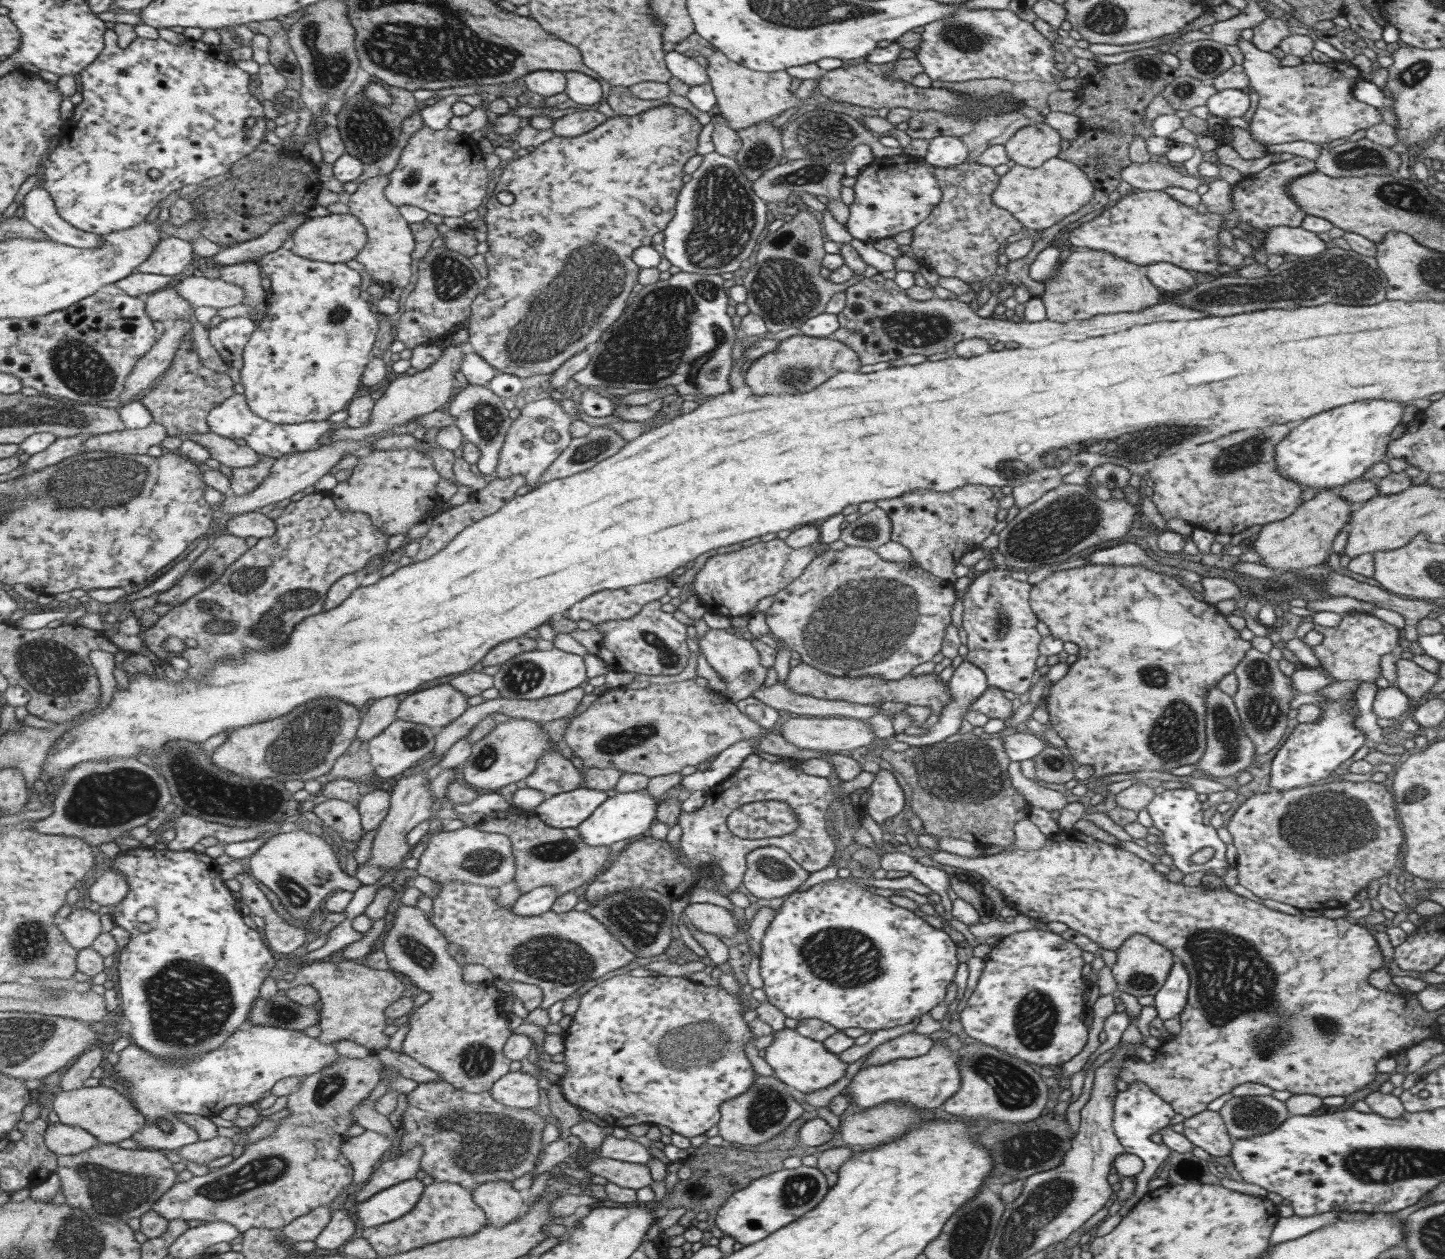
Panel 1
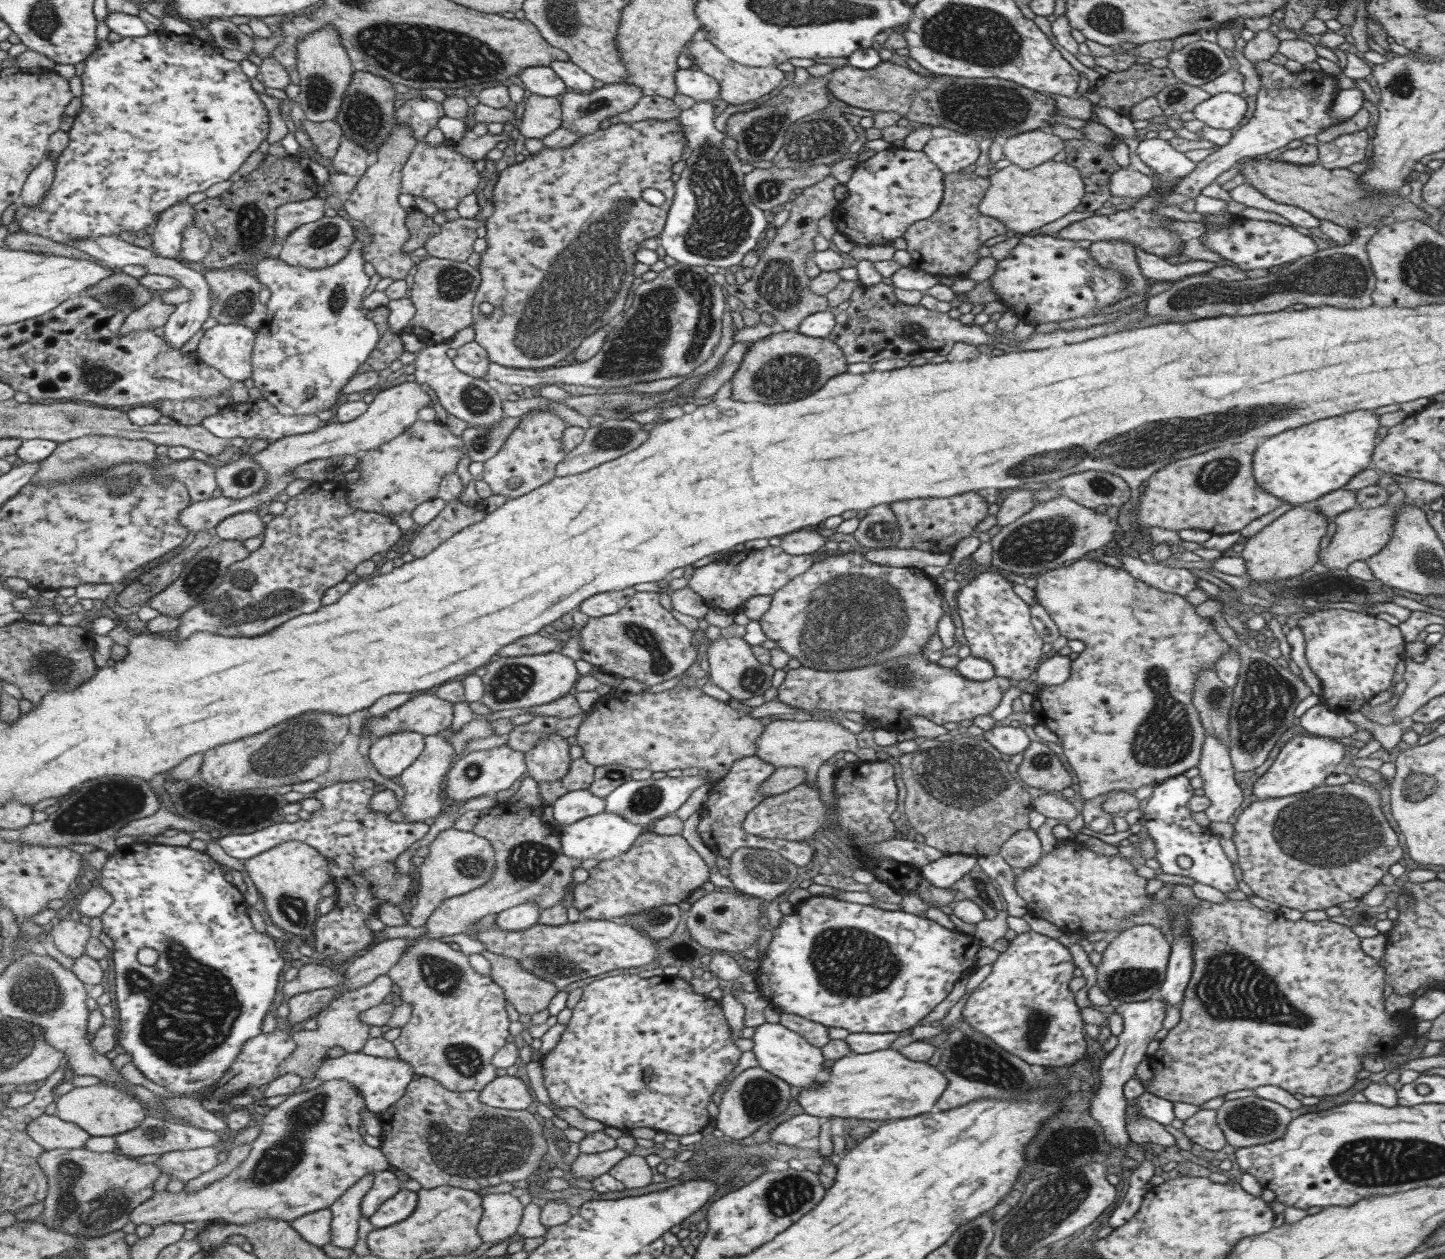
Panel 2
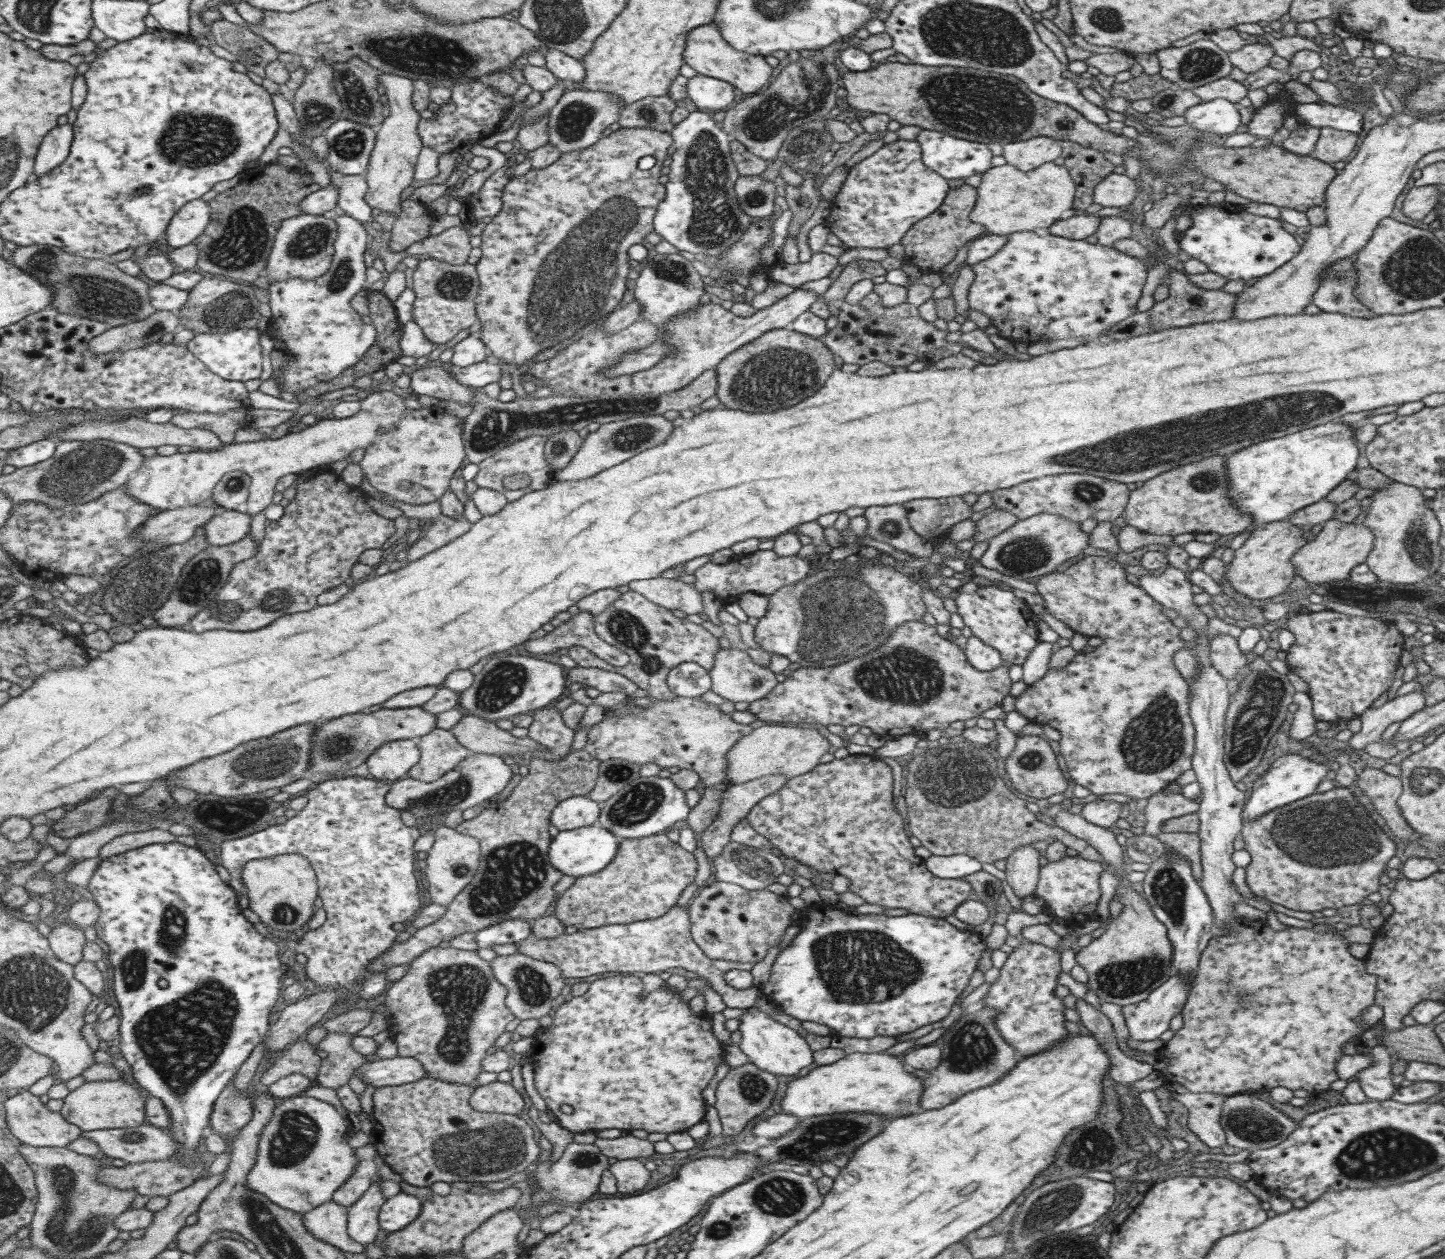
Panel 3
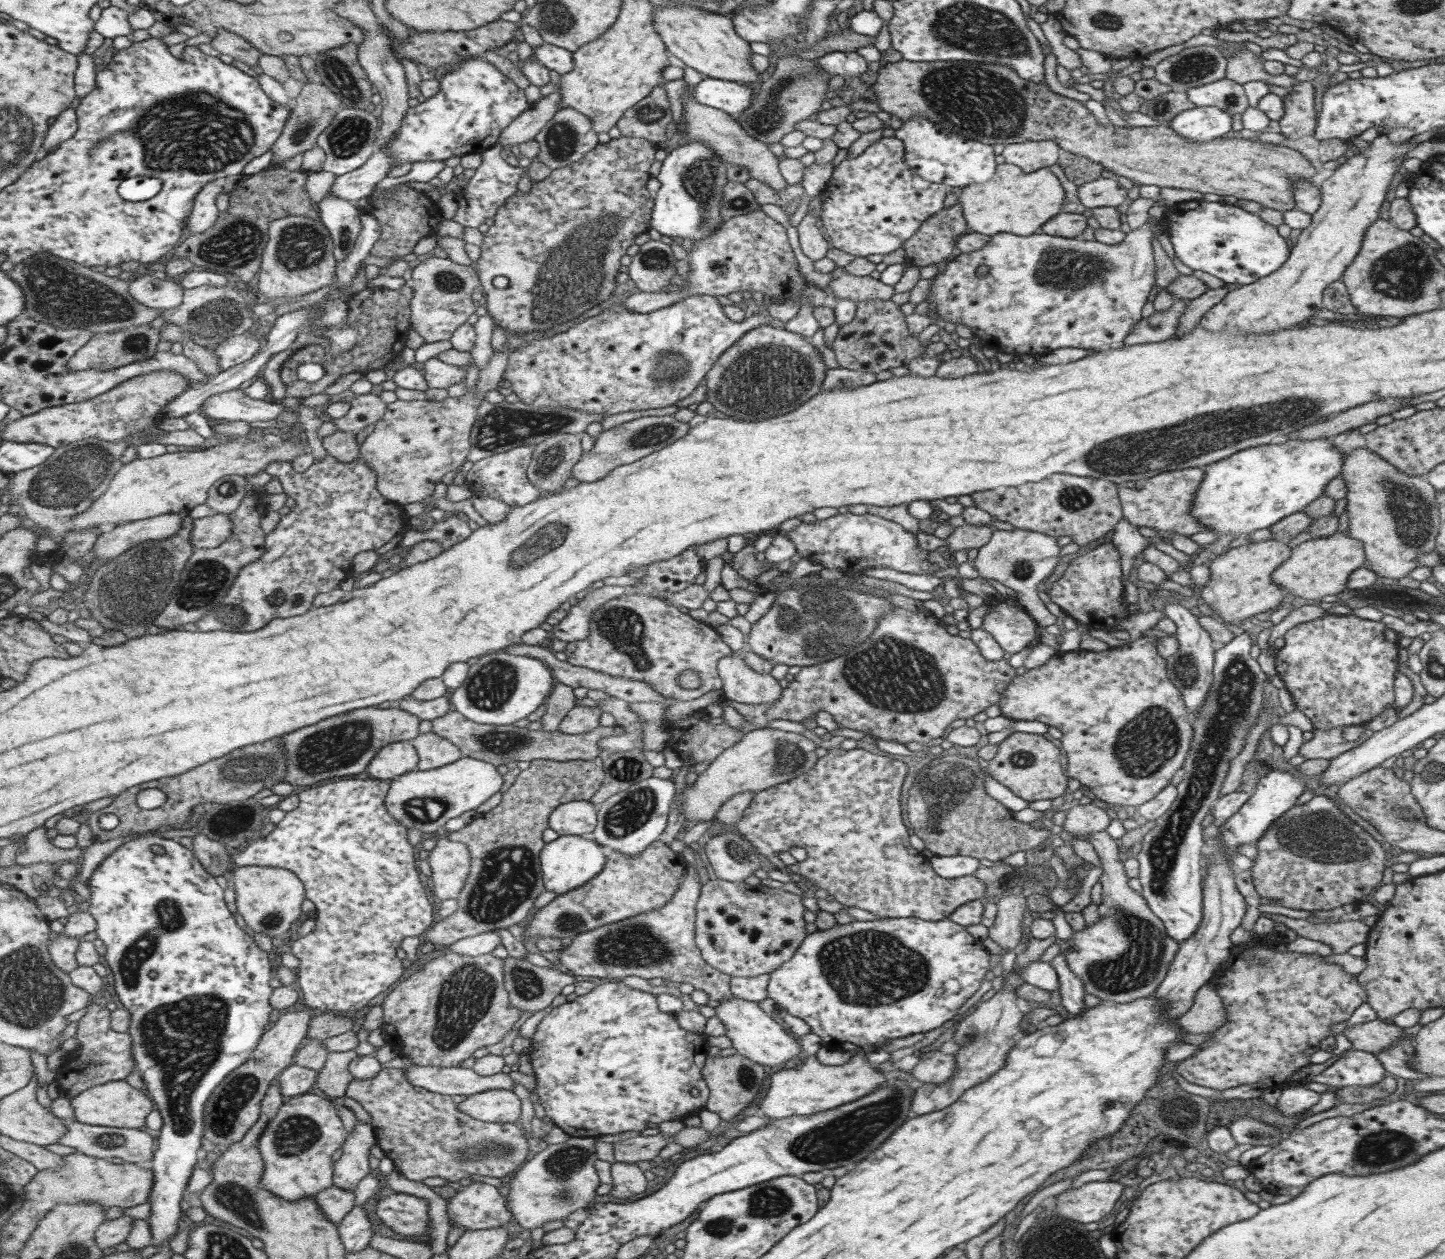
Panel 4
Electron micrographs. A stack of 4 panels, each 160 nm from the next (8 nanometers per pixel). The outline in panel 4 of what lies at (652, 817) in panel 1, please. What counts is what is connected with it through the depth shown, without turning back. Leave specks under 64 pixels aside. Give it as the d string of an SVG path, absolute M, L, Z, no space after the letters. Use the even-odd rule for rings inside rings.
M558 836L543 845L537 858L544 890L557 895L565 894L592 879L604 865L606 849L588 836Z

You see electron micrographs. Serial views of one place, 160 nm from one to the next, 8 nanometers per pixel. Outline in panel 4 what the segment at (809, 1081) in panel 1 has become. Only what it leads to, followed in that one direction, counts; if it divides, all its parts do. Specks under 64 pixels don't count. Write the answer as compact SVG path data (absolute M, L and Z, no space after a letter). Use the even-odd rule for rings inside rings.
M731 997L721 999L719 1005L713 1010L715 1010L714 1015L724 1025L725 1038L729 1039L736 1053L754 1063L783 1068L783 1062L795 1058L801 1051L793 1040L793 1036L787 1032L780 1021L777 1018L769 1017L757 1003Z

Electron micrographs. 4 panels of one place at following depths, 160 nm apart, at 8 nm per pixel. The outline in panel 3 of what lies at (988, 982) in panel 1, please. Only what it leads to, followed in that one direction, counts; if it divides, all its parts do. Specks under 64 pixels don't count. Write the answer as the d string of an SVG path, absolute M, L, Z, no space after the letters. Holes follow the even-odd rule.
M1024 941L1006 956L1006 961L999 968L999 978L991 983L988 993L981 999L985 1003L983 1007L993 1007L998 1012L998 1015L994 1016L994 1025L997 1027L998 1033L1021 1057L1046 1051L1069 1035L1063 1027L1065 1020L1062 1012L1065 1008L1061 1003L1061 998L1055 997L1052 993L1053 988L1057 986L1059 971L1059 953L1056 950Z

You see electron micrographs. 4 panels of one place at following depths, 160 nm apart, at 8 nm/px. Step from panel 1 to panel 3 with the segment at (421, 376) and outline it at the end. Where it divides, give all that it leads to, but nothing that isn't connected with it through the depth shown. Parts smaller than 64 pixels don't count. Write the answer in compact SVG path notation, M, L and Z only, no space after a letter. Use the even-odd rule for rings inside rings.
M390 385L381 387L377 391L362 394L359 410L354 415L344 419L322 418L301 432L288 433L276 439L233 442L216 451L191 450L171 456L156 454L147 457L140 470L133 472L126 484L138 502L140 500L143 504L166 511L199 505L209 500L214 495L216 485L229 472L241 471L251 477L246 513L259 514L273 504L275 484L279 478L287 474L297 476L311 468L327 466L337 460L344 460L355 448L369 447L381 430L394 425L406 413L403 398L407 398L407 393L397 391Z

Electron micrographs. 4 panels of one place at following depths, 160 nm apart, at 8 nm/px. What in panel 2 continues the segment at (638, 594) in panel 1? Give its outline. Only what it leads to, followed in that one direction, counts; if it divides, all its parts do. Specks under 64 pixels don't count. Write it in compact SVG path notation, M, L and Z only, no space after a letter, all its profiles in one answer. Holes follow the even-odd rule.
M627 587L618 591L599 593L580 602L577 609L591 618L610 615L623 608L634 592L633 587Z

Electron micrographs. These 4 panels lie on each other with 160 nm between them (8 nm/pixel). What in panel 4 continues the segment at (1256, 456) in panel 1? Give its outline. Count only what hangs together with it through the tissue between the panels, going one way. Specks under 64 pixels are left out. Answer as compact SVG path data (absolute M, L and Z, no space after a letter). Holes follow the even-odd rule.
M1185 468L1163 472L1157 476L1143 480L1134 488L1117 484L1118 499L1122 508L1122 517L1126 518L1133 526L1147 526L1161 530L1161 532L1175 532L1189 536L1190 534L1209 531L1206 526L1201 526L1189 511L1192 507L1192 498L1199 483L1205 476L1205 468Z

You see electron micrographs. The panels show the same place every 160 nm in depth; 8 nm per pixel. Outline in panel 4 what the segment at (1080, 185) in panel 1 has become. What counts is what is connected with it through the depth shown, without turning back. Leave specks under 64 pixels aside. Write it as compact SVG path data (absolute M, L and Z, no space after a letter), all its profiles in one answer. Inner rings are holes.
M1014 164L996 165L994 173L984 183L969 184L957 194L965 225L969 232L987 237L1007 232L1016 236L1031 236L1041 226L1060 213L1064 191L1049 169L1039 168L1025 174Z

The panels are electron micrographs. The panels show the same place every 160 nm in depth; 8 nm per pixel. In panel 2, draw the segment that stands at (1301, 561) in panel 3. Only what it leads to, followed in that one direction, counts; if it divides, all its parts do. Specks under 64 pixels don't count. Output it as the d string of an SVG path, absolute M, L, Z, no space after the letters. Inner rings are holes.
M1394 505L1376 506L1373 508L1353 508L1341 512L1333 518L1335 523L1335 532L1330 537L1330 543L1325 548L1319 548L1319 564L1329 569L1343 570L1352 562L1365 560L1370 556L1377 554L1388 543L1392 533L1392 524L1394 523L1394 514L1399 507Z

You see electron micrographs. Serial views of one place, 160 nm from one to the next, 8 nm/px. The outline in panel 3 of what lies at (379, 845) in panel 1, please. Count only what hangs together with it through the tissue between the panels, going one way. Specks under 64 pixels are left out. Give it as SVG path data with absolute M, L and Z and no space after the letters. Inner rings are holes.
M435 727L428 734L415 738L415 742L420 753L419 759L417 764L408 770L407 777L423 782L437 780L439 776L444 775L469 755L449 729Z

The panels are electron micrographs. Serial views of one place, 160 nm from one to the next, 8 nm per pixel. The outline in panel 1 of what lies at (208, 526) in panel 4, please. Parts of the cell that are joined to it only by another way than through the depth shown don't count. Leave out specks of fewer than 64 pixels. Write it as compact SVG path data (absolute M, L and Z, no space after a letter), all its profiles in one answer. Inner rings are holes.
M255 512L234 515L226 524L226 530L239 537L243 538L267 538L276 533L275 521L265 513Z

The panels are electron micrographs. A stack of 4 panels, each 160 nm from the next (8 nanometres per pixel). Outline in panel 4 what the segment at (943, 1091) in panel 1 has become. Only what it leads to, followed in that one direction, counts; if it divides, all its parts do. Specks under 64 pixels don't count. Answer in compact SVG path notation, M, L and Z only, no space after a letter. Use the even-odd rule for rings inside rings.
M861 1050L853 1052L852 1057L841 1066L827 1066L821 1064L814 1055L808 1055L803 1062L799 1062L793 1068L773 1072L769 1076L769 1088L764 1098L757 1104L758 1114L771 1120L793 1115L807 1116L840 1107L868 1095L887 1080L875 1070L875 1064L865 1061L864 1054L865 1051Z

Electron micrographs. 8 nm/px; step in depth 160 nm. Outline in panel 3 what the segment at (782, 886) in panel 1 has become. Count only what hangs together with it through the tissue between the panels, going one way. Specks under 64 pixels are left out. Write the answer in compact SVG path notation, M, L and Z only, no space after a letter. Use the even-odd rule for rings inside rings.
M729 841L721 852L711 860L713 863L713 876L717 881L739 885L747 890L761 890L775 882L777 876L783 876L783 863L779 857L771 853L769 847L757 848L749 845Z

